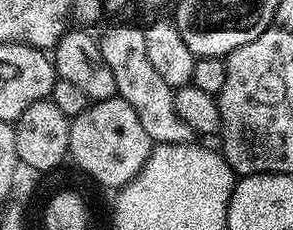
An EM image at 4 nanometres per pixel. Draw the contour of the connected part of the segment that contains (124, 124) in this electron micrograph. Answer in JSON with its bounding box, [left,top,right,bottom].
[68,96,154,188]

